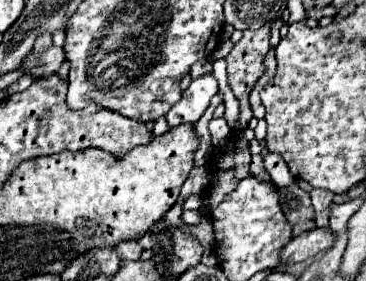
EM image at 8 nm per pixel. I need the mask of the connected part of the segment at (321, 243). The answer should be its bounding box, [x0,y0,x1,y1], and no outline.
[281,229,335,263]

